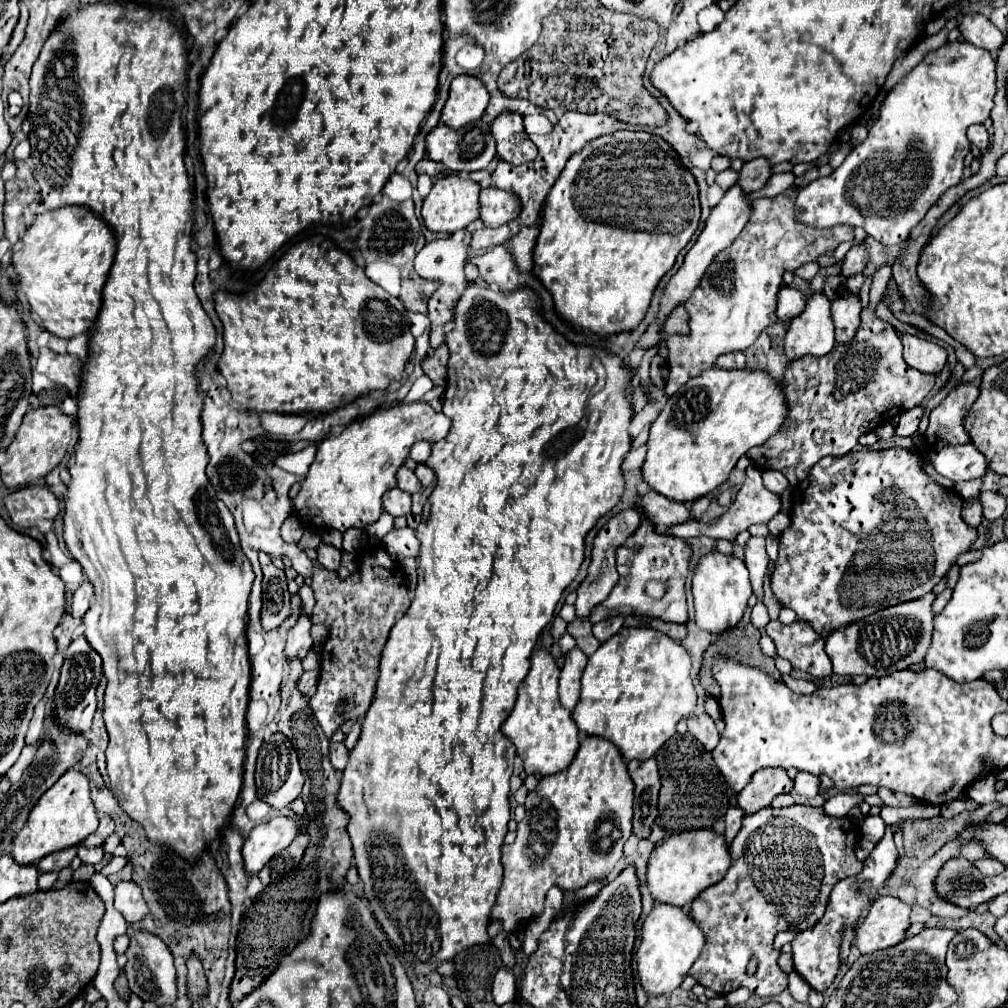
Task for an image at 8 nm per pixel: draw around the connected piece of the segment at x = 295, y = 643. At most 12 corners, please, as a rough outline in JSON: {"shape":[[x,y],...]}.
{"shape":[[303,613],[287,633],[285,657],[305,659],[313,645],[311,619]]}

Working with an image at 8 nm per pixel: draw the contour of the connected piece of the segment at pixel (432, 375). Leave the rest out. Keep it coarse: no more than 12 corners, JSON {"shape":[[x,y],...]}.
{"shape":[[447,345],[435,349],[423,361],[425,375],[433,385],[445,385]]}

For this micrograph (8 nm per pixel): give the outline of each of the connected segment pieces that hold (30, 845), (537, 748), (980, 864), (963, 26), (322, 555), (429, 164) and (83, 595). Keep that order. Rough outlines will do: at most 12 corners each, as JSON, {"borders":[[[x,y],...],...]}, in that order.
{"borders":[[[69,769],[31,809],[9,855],[35,865],[81,845],[99,819]],[[531,657],[515,707],[501,725],[527,775],[569,767],[579,749],[559,703],[559,669]],[[991,857],[975,861],[985,877],[1005,871],[1005,865]],[[983,13],[959,17],[957,29],[969,43],[997,51],[1003,33]],[[319,545],[317,561],[329,571],[339,569],[341,553],[331,545]],[[421,159],[415,167],[417,175],[439,177],[443,165]],[[83,581],[71,599],[71,615],[83,619],[93,603],[93,585]]]}

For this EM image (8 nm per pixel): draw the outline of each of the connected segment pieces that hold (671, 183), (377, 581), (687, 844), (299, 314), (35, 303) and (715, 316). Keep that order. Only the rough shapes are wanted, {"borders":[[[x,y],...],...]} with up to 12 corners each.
{"borders":[[[657,135],[593,139],[543,201],[533,275],[575,331],[645,317],[695,233]],[[365,551],[313,573],[325,623],[309,707],[327,739],[373,701],[383,645],[411,605],[399,563]],[[711,829],[671,835],[647,861],[657,903],[687,909],[729,869]],[[321,235],[219,291],[219,373],[255,413],[399,381],[403,303]],[[89,209],[45,211],[11,265],[33,319],[87,333],[115,255]],[[757,199],[667,339],[671,397],[777,321],[777,291],[853,227],[803,227]]]}

